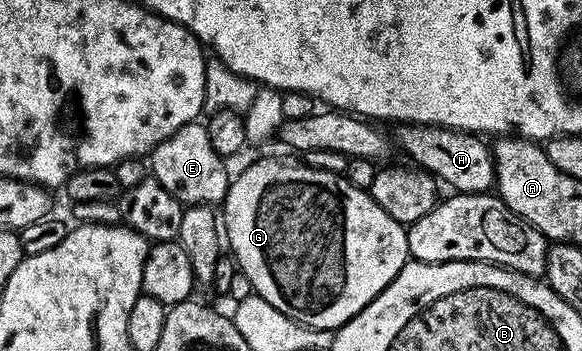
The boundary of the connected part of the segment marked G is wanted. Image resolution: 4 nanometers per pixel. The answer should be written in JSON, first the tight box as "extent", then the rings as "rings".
{"extent":[220,159,408,332],"rings":[[[258,159],[251,167],[243,169],[239,175],[235,174],[230,181],[230,188],[226,191],[224,204],[220,209],[221,218],[226,218],[226,229],[224,225],[224,239],[232,250],[232,258],[237,270],[247,275],[253,287],[253,294],[264,297],[268,305],[276,305],[280,313],[284,313],[289,319],[304,324],[317,331],[335,332],[343,327],[345,323],[359,315],[377,295],[381,294],[390,282],[400,273],[402,266],[408,262],[406,249],[406,227],[397,223],[376,201],[369,191],[361,191],[356,185],[352,185],[345,174],[325,171],[322,168],[310,167],[305,161],[293,163],[290,159]]]}

